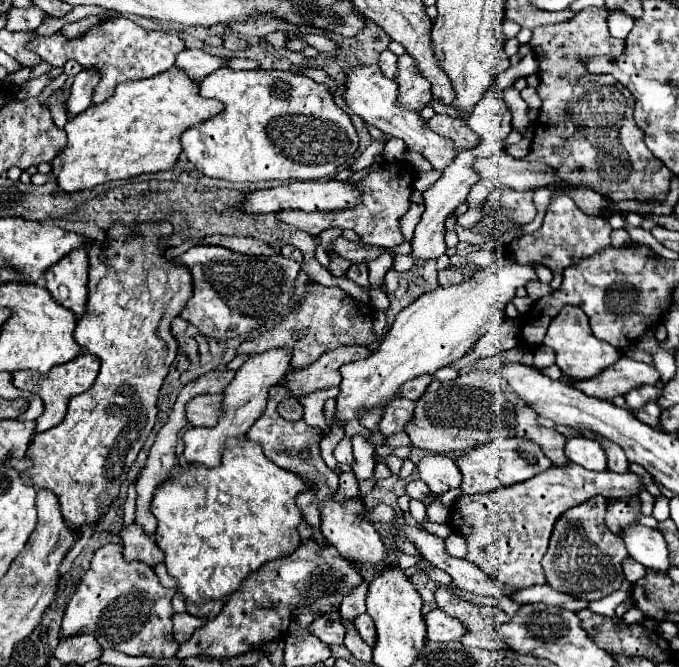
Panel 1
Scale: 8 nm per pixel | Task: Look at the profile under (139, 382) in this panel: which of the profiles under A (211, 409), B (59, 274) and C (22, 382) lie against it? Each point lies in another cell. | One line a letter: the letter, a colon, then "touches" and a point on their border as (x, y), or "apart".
A: apart
B: touches (87, 283)
C: touches (79, 393)

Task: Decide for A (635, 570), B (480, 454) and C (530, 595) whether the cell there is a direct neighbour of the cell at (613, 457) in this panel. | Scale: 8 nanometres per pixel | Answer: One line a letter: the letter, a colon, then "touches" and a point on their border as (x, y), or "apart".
A: apart
B: apart
C: apart

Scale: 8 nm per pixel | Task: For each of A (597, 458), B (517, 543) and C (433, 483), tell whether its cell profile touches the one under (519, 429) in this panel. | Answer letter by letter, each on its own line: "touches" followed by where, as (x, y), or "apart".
A: touches (564, 448)
B: touches (561, 465)
C: touches (434, 452)

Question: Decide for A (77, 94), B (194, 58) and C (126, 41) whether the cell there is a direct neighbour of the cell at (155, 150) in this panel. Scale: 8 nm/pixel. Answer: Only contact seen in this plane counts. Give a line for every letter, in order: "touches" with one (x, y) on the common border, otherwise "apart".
A: touches (80, 112)
B: touches (185, 73)
C: touches (132, 80)

